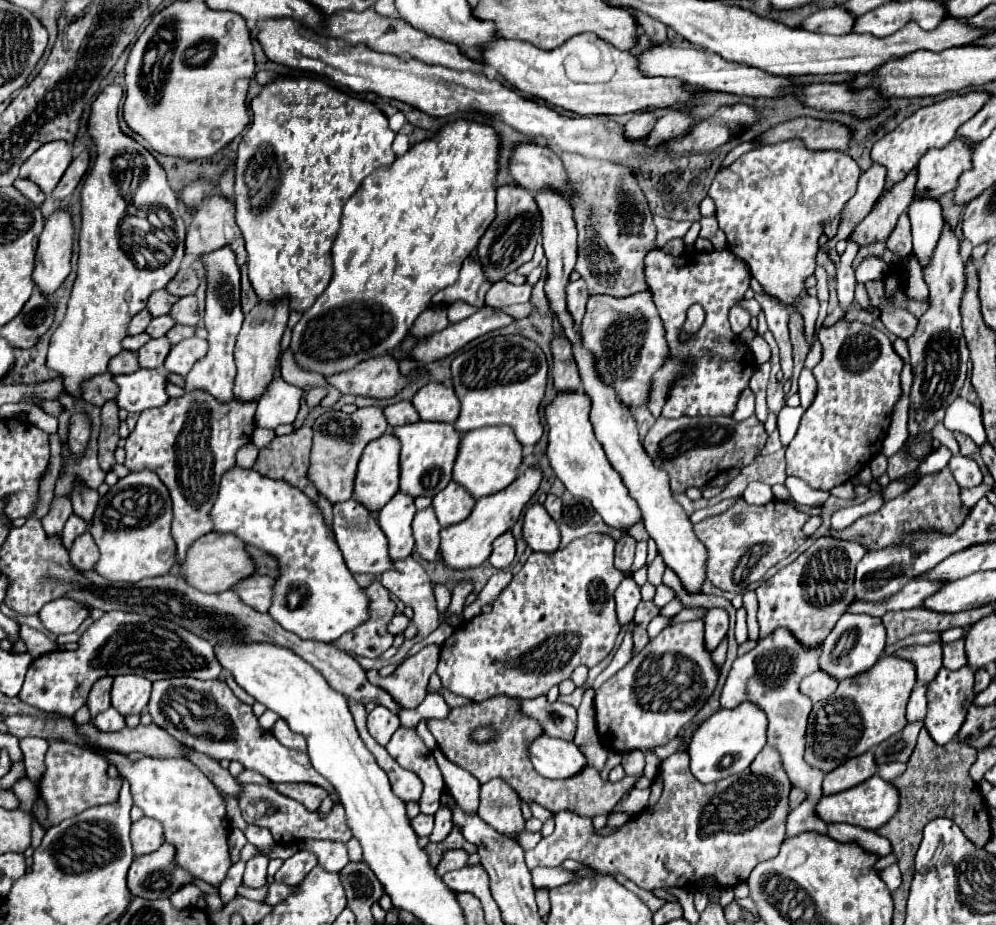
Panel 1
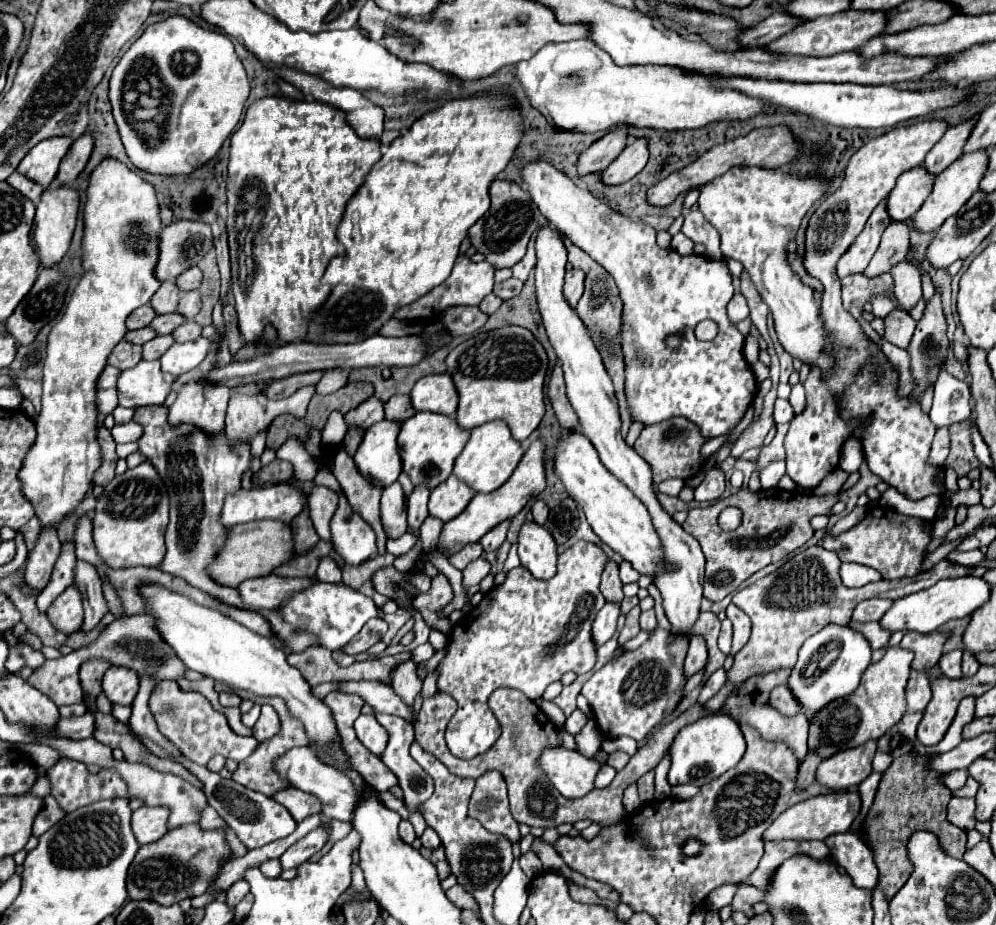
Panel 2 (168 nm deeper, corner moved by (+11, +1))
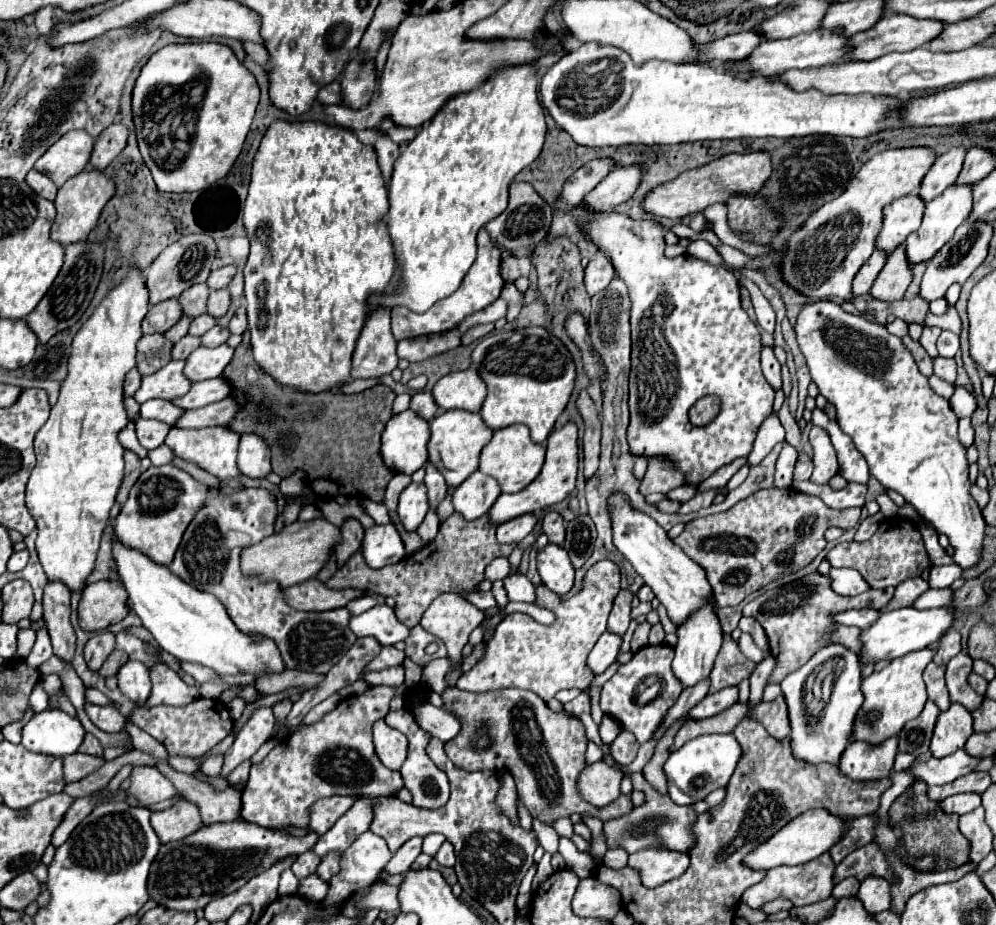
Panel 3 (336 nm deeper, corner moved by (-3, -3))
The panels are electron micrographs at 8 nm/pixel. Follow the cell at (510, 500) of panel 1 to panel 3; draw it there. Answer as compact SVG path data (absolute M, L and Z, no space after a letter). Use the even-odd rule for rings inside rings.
M566 423L562 429L554 431L548 437L548 445L546 445L546 459L542 465L540 475L522 491L514 493L514 495L500 495L496 499L496 503L490 507L488 517L494 525L502 525L514 517L526 515L526 513L536 513L542 511L554 503L560 503L562 499L566 499L576 483L576 471L578 471L578 429L574 423Z

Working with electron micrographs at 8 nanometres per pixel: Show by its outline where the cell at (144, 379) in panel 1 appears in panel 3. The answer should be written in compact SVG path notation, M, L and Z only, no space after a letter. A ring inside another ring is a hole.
M170 361L154 375L146 375L142 379L140 389L134 393L134 399L142 405L148 399L156 399L156 397L168 401L182 397L192 385L188 377L182 373L182 369L184 369L184 361Z

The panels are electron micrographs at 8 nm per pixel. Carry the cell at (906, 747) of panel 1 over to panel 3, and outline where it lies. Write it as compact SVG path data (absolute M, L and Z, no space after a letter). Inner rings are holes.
M928 701L920 717L906 723L902 733L898 733L898 751L910 753L914 757L920 757L922 753L926 753L926 749L930 747L932 729L934 729L938 713L940 709L932 701Z

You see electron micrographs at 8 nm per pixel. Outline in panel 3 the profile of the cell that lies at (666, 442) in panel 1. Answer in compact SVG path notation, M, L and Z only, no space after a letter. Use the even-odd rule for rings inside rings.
M650 457L646 475L642 479L642 493L668 493L680 485L684 485L686 473L678 471L670 463L666 463L662 457Z

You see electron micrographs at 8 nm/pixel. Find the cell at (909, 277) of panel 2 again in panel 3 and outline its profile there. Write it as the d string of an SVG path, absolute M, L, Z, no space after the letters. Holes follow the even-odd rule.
M951 307L951 310L942 316L928 313L928 315L924 317L924 325L936 325L936 327L948 329L948 331L952 331L952 333L956 333L956 335L960 335L960 331L962 331L962 323L960 323L960 317L954 307Z

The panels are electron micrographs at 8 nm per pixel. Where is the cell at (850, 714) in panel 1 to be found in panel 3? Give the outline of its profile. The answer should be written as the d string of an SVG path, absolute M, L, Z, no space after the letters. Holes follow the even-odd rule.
M932 649L906 653L904 657L894 659L886 669L874 671L870 677L862 681L862 693L866 699L856 713L850 741L866 741L870 745L880 745L888 737L898 735L908 721L916 719L922 713L926 703L926 687L922 681L922 671L932 661L932 657L934 657Z

